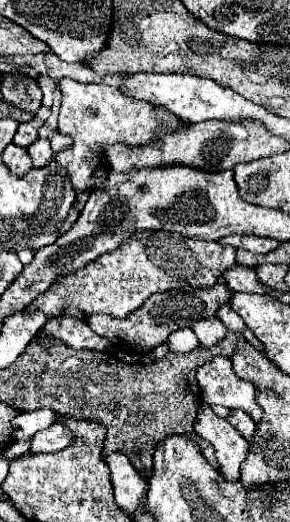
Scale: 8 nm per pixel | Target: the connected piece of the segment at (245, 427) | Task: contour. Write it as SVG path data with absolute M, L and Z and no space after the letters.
M230 411L228 413L228 423L230 425L234 425L238 431L240 431L240 435L244 437L244 439L252 439L252 435L254 435L254 429L256 429L256 423L248 417L248 415L244 415L244 411Z

